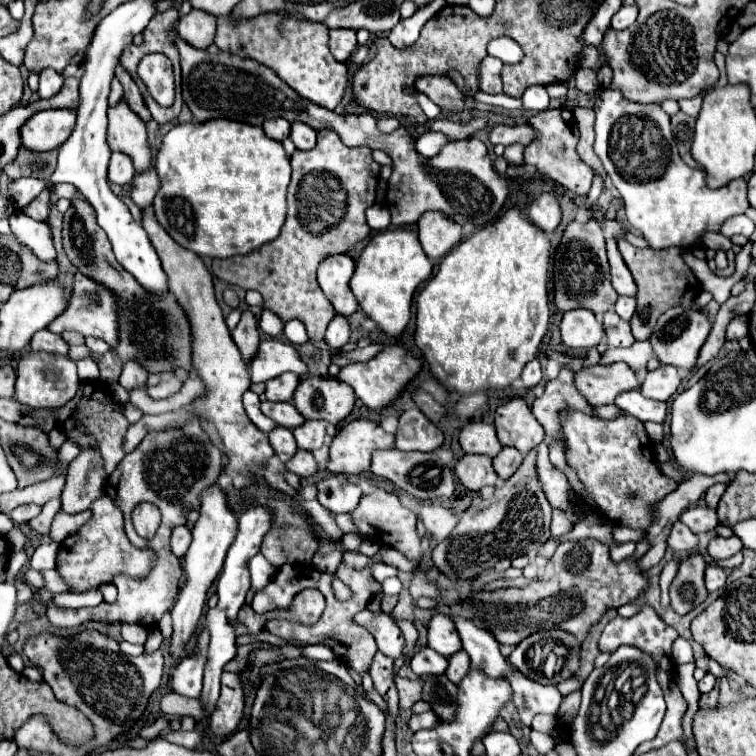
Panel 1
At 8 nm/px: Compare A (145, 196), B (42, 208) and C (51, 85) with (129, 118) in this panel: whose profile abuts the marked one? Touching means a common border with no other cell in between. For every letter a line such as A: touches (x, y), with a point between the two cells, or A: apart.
A: touches (145, 172)
B: apart
C: apart

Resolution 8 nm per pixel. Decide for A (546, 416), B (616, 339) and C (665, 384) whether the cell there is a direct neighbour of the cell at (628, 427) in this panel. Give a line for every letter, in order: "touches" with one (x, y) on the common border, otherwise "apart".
A: touches (562, 425)
B: apart
C: apart

